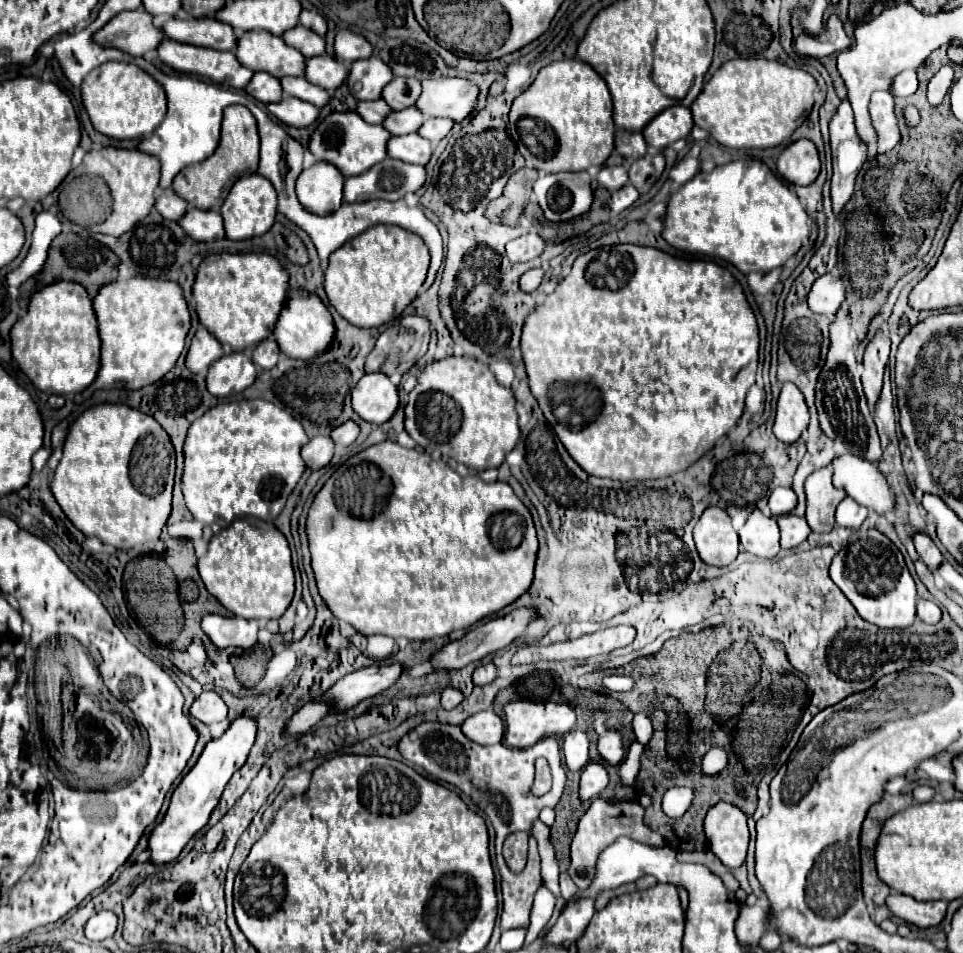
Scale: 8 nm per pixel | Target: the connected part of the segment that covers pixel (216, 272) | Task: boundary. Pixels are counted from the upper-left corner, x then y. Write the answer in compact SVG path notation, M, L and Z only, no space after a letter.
M213 254L207 256L195 274L193 282L193 300L195 300L195 312L199 316L199 322L223 344L233 350L245 350L259 340L265 340L273 334L277 316L287 300L289 290L289 276L283 270L281 262L269 254Z

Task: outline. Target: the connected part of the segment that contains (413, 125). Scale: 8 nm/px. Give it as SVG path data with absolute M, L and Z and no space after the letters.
M415 106L401 110L401 112L391 112L391 116L383 120L383 126L387 128L387 132L391 132L391 136L403 136L409 132L417 132L421 124L423 124L423 114Z

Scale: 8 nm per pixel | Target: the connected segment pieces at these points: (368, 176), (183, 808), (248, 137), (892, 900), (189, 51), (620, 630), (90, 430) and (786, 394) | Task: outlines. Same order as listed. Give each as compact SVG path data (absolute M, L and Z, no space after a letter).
M385 158L383 162L371 166L367 172L345 178L343 200L399 200L407 192L417 192L423 186L425 178L427 174L423 166Z
M243 716L243 718L233 720L231 726L227 728L227 732L219 740L211 740L205 746L205 750L199 756L197 764L191 768L191 772L175 788L175 792L171 796L169 810L167 810L161 826L157 826L153 830L153 834L151 834L151 838L149 838L151 862L155 862L155 864L173 862L181 854L181 850L185 848L185 844L201 828L205 828L205 824L209 822L211 812L219 804L219 798L221 798L227 782L241 768L241 764L247 760L247 754L249 754L253 742L255 742L255 732L257 732L255 720Z
M227 106L223 110L221 140L217 150L203 162L191 164L181 170L173 180L173 190L177 196L203 210L220 209L233 180L241 174L253 174L259 164L259 134L253 114L245 106Z
M893 892L887 898L887 908L901 920L905 920L907 924L919 926L919 928L929 928L929 926L937 926L945 914L947 914L947 902L939 900L939 902L919 902L913 900L907 894L899 894Z
M163 38L159 48L157 48L159 60L179 72L187 72L187 74L197 74L203 78L209 78L215 84L223 84L235 90L243 90L247 86L247 82L251 80L253 72L249 68L243 68L239 64L239 60L235 58L233 52L219 52L219 50L211 50L211 48L199 48L199 46L191 46L191 44L181 44L169 38Z
M633 626L605 628L577 640L557 642L551 646L525 646L513 656L513 664L533 664L539 660L565 660L565 658L591 658L609 654L615 648L631 644L635 638Z
M124 403L97 404L79 414L63 444L63 456L51 480L51 492L65 516L85 534L97 536L115 548L135 548L145 540L157 540L171 512L175 476L175 450L167 432L147 414Z
M785 382L781 386L781 394L777 400L777 412L775 412L777 416L775 416L773 432L785 444L795 442L809 424L809 410L805 398L801 392L797 398L797 392L799 388L795 384Z

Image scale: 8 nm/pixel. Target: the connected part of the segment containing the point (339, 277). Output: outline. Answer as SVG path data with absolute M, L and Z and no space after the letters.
M373 226L329 256L325 292L331 306L353 326L373 328L395 320L417 296L429 268L429 248L401 226Z

